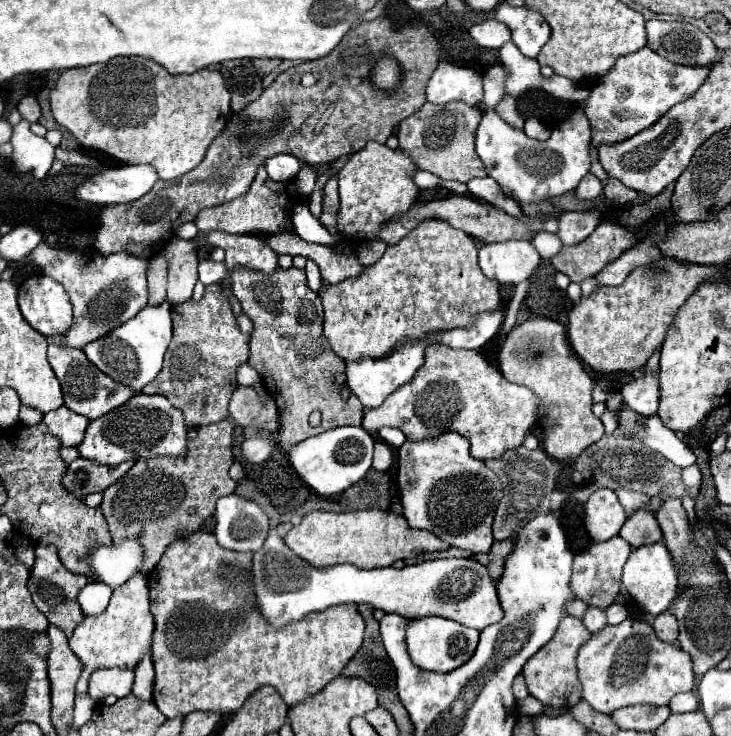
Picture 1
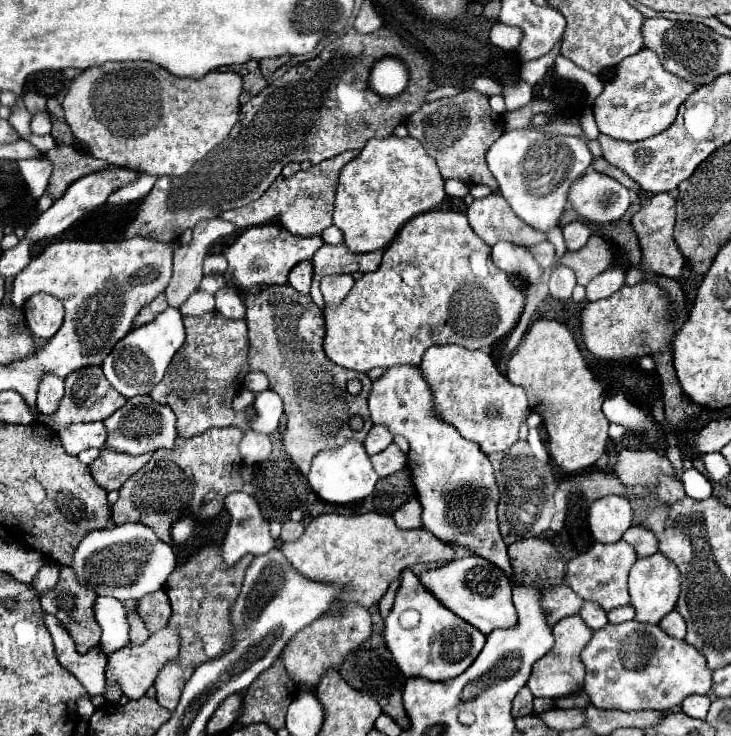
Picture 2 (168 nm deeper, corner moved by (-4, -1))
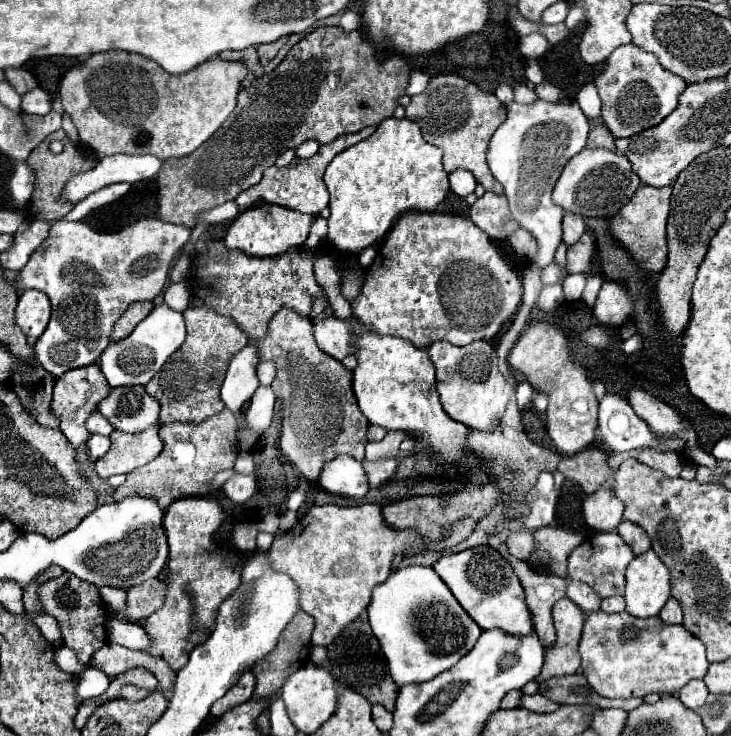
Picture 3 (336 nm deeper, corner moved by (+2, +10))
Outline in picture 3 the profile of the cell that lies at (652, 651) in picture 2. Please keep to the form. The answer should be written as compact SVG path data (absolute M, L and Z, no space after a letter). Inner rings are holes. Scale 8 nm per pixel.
M602 610L586 614L584 632L580 640L580 656L582 656L582 674L586 676L588 684L604 698L634 698L646 696L652 692L670 694L680 690L694 678L704 678L708 672L710 662L706 660L704 644L690 634L684 626L670 626L662 622L658 616L654 618L634 618L628 612L606 614Z

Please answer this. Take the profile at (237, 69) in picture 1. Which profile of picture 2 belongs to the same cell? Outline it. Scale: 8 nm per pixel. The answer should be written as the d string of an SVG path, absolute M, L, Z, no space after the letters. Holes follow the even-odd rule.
M248 61L244 65L236 65L236 67L230 67L230 69L240 73L240 77L242 77L242 83L244 83L244 89L242 89L242 95L240 95L242 105L248 103L254 95L258 95L266 87L266 79L262 77L262 73L258 69L258 61Z

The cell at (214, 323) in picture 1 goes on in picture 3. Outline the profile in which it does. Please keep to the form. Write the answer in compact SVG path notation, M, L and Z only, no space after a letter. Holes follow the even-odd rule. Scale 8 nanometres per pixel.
M208 306L186 308L184 320L188 328L186 342L162 370L146 384L146 392L160 404L160 424L168 422L200 422L218 414L224 404L220 400L220 386L232 356L242 350L250 340L234 324L232 318L212 312Z

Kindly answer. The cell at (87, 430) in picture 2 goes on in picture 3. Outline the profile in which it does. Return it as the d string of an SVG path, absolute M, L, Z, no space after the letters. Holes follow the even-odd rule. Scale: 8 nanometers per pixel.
M98 410L90 414L90 418L86 420L86 428L90 434L102 434L102 436L110 436L114 432L114 426Z

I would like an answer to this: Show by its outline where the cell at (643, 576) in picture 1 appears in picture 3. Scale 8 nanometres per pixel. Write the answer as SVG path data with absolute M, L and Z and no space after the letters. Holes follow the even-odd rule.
M648 550L636 556L626 570L626 612L638 618L658 616L670 598L670 572L662 560Z

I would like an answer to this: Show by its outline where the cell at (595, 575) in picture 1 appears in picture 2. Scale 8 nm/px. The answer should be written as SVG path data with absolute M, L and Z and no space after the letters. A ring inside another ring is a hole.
M616 541L616 543L594 543L588 551L576 555L574 559L568 561L566 565L566 577L564 583L580 595L584 601L596 601L600 603L606 611L614 607L622 607L630 601L628 595L628 585L626 577L634 561L638 559L636 551L626 543L626 541Z

